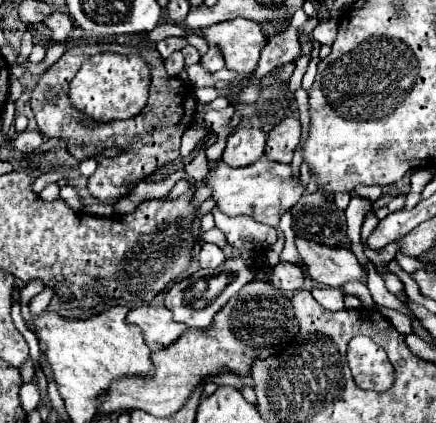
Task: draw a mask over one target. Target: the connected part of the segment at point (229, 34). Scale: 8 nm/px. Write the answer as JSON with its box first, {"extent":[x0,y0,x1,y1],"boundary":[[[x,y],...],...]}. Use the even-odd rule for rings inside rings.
{"extent":[197,19,267,73],"boundary":[[[233,19],[197,31],[207,45],[217,45],[217,49],[221,49],[227,69],[237,73],[251,73],[257,67],[263,45],[267,43],[259,23],[249,19]]]}

